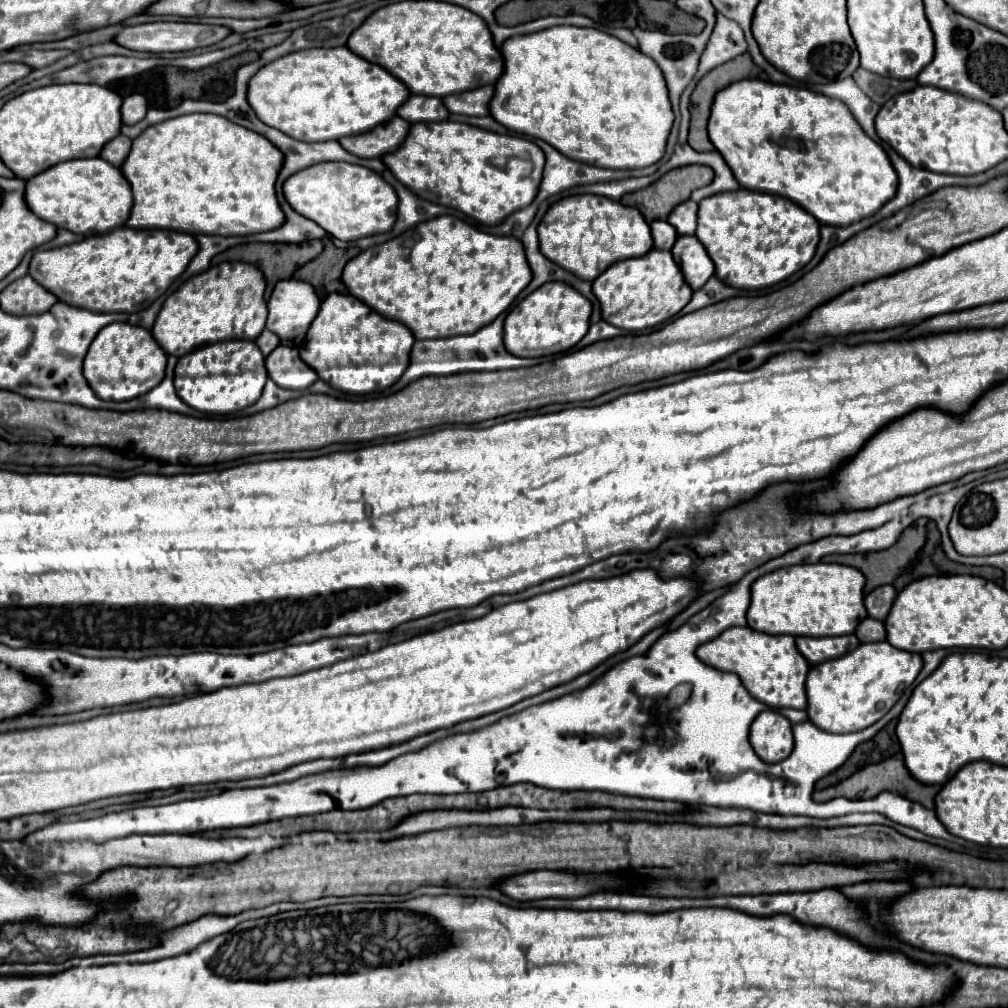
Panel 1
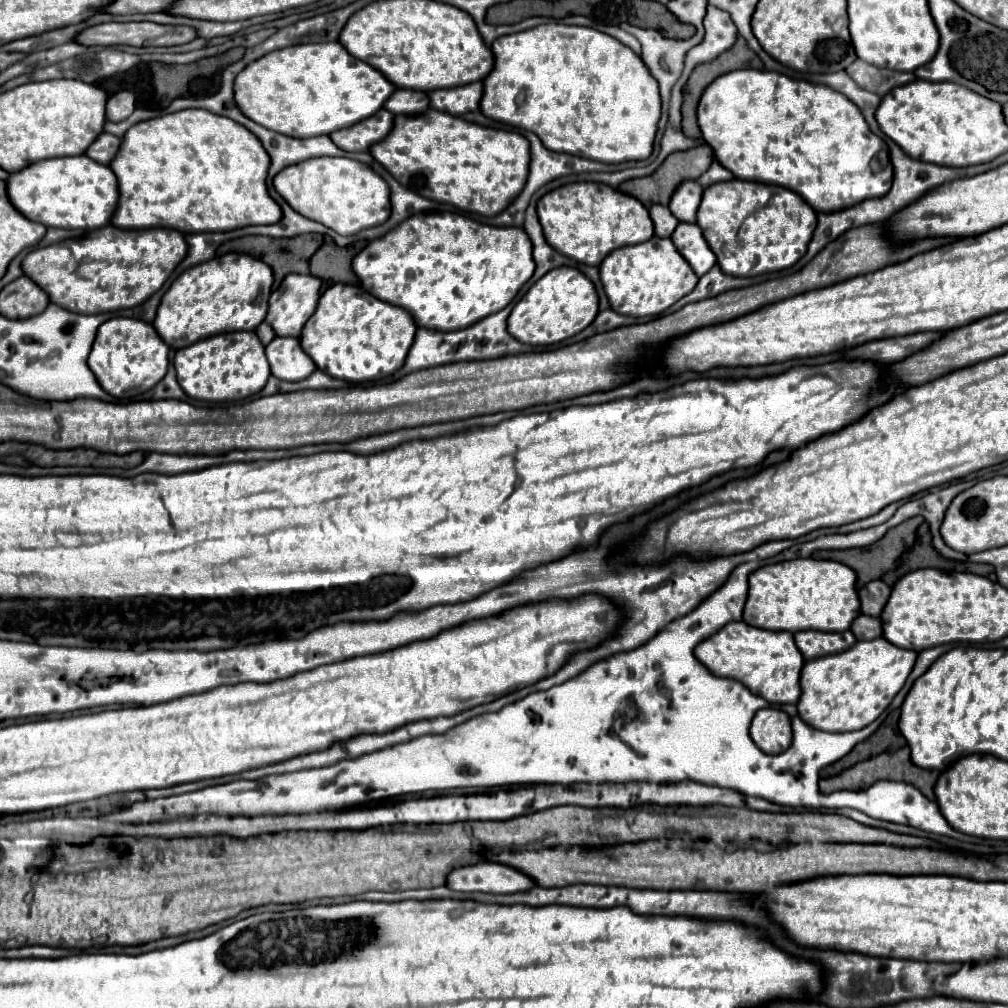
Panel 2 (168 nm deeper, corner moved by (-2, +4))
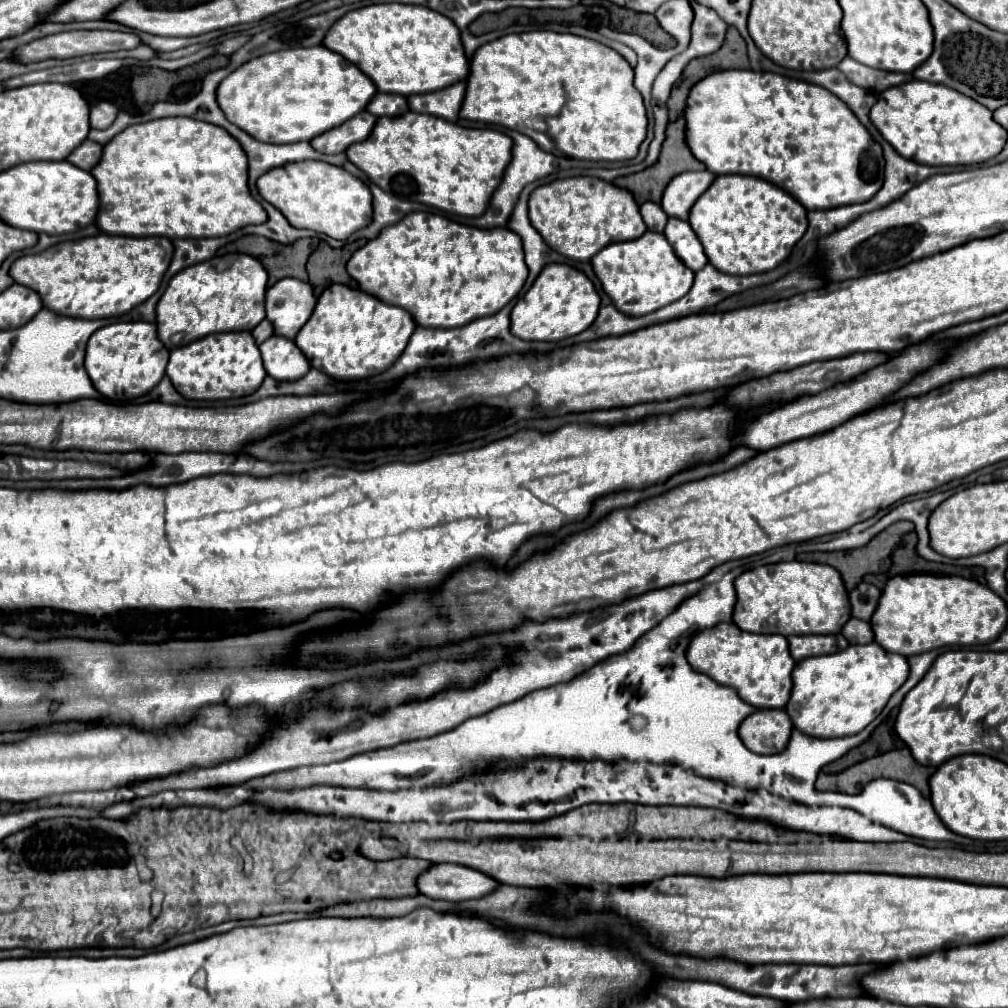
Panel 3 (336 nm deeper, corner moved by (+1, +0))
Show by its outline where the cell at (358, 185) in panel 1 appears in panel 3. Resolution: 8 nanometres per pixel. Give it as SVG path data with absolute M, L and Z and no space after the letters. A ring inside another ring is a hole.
M304 160L272 168L272 172L266 172L256 180L256 188L266 202L284 212L284 218L294 228L322 232L336 240L348 238L372 220L372 194L368 186L344 168L320 160Z

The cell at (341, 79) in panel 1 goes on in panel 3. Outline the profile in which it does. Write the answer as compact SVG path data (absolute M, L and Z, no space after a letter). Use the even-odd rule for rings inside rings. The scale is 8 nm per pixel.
M312 46L278 50L272 54L264 54L256 60L244 62L220 82L216 90L216 102L220 100L220 110L224 112L226 120L248 132L252 138L268 144L288 144L302 140L308 142L320 132L340 126L344 120L350 120L352 116L362 112L374 94L376 86L372 84L372 80L364 76L364 72L360 72L352 62L348 62L336 52L330 52L324 46Z

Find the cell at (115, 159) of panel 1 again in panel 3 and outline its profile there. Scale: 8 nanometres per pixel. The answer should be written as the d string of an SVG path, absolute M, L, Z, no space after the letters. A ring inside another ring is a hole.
M84 140L84 144L80 144L80 148L76 148L76 150L72 150L66 160L76 164L78 168L92 170L98 164L100 156L102 156L102 146L94 144L92 140Z

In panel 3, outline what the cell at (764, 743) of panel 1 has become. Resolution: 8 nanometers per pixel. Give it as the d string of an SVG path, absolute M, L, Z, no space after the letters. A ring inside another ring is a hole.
M756 710L738 728L744 746L756 754L778 754L786 748L792 722L786 710Z

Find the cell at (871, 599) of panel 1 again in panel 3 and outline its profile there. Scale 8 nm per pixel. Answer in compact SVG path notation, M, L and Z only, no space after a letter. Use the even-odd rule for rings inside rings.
M860 582L852 592L850 592L850 606L852 606L852 616L860 620L870 620L878 606L880 590L872 584Z

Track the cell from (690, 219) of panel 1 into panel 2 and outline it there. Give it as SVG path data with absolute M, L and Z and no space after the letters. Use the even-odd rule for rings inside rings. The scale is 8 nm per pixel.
M687 180L671 196L669 210L673 212L673 216L679 222L695 224L697 222L697 210L701 204L701 194L703 194L703 188L695 180Z

